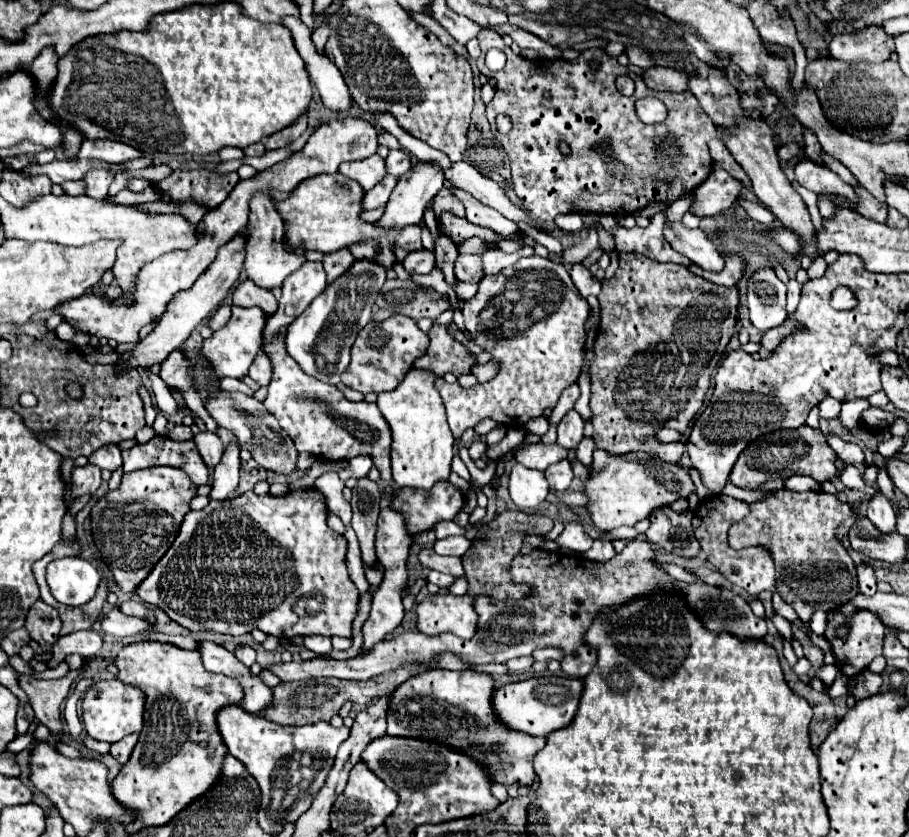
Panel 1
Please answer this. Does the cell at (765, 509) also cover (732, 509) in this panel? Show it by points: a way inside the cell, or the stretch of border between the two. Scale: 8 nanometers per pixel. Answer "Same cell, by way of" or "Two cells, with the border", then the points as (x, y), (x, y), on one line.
Two cells, with the border (749, 505), (749, 512), (729, 529), (728, 544), (734, 550), (743, 550), (752, 546), (761, 546), (769, 550), (775, 564), (777, 588)

